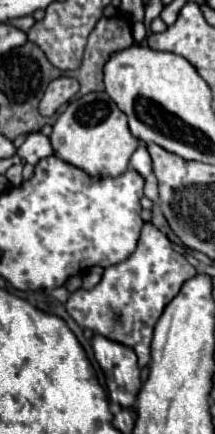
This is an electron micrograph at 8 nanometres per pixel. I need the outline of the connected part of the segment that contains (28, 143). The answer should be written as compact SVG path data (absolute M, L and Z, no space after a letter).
M33 132L25 138L21 148L17 150L17 156L29 164L37 164L41 158L47 158L53 154L53 146L49 138L41 132Z

